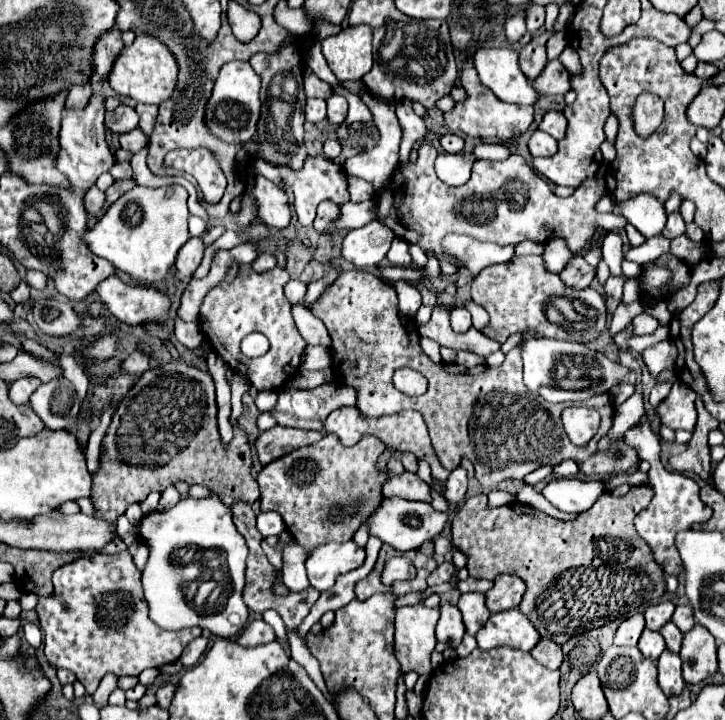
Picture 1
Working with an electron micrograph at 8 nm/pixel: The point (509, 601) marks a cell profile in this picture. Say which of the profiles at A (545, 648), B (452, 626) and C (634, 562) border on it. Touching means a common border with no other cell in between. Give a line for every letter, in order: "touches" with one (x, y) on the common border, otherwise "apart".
A: apart
B: apart
C: touches (517, 577)

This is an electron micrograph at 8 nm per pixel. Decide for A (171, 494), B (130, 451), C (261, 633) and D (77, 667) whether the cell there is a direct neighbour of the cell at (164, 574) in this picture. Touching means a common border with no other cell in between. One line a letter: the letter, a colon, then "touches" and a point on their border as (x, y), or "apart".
A: touches (169, 509)
B: touches (221, 498)
C: touches (241, 632)
D: touches (154, 621)

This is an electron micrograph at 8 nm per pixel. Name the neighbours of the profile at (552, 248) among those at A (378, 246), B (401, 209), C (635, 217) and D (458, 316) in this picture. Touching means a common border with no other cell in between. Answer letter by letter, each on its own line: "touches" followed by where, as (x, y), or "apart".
A: apart
B: touches (564, 242)
C: apart
D: apart

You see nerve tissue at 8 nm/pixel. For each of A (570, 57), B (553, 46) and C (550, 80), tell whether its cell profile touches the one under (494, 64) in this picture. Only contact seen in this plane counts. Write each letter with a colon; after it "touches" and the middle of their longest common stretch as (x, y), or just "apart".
A: apart
B: apart
C: touches (535, 88)

